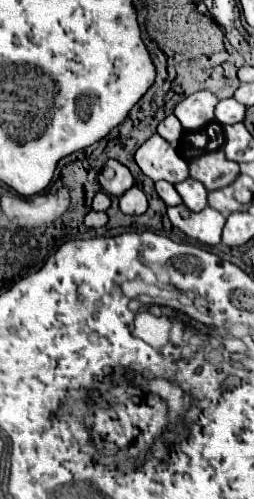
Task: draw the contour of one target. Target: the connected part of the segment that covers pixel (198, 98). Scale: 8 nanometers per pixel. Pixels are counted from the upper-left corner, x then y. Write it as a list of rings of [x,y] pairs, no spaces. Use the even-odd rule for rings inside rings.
[[[202,89],[198,93],[188,95],[184,101],[180,101],[174,109],[174,115],[178,117],[184,129],[196,131],[214,121],[216,103],[218,103],[218,97],[212,91]]]

